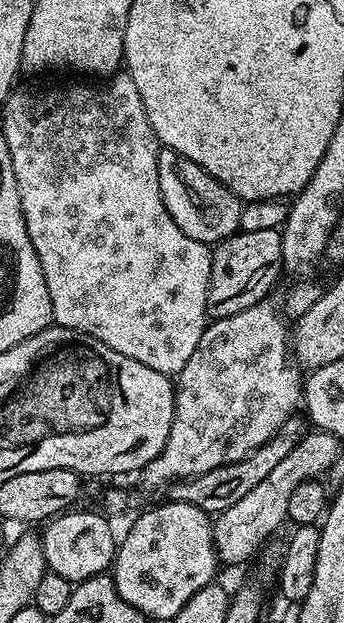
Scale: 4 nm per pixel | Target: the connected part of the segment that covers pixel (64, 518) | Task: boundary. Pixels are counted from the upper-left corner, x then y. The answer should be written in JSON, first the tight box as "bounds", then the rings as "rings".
{"bounds":[40,511,119,583],"rings":[[[66,511],[52,518],[47,525],[49,530],[40,534],[48,572],[63,575],[63,579],[74,583],[108,574],[113,559],[117,556],[119,544],[118,538],[113,538],[113,529],[109,526],[110,518],[101,511],[73,512],[77,511]]]}

